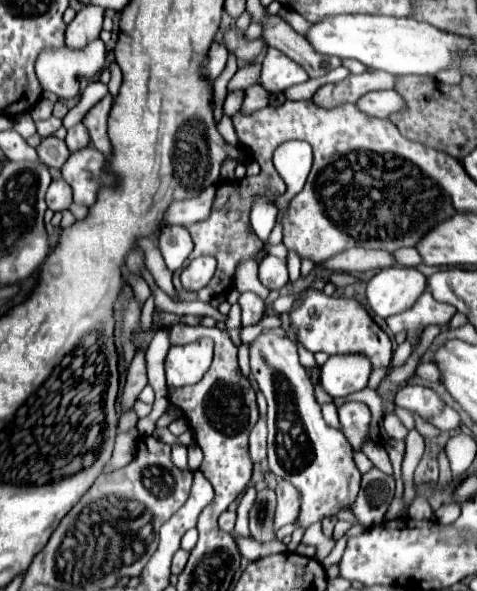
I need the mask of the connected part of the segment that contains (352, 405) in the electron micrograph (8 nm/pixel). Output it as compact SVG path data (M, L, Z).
M347 402L339 406L339 422L341 422L341 432L345 438L351 442L353 450L361 452L363 442L371 438L371 412L367 404L363 402Z

